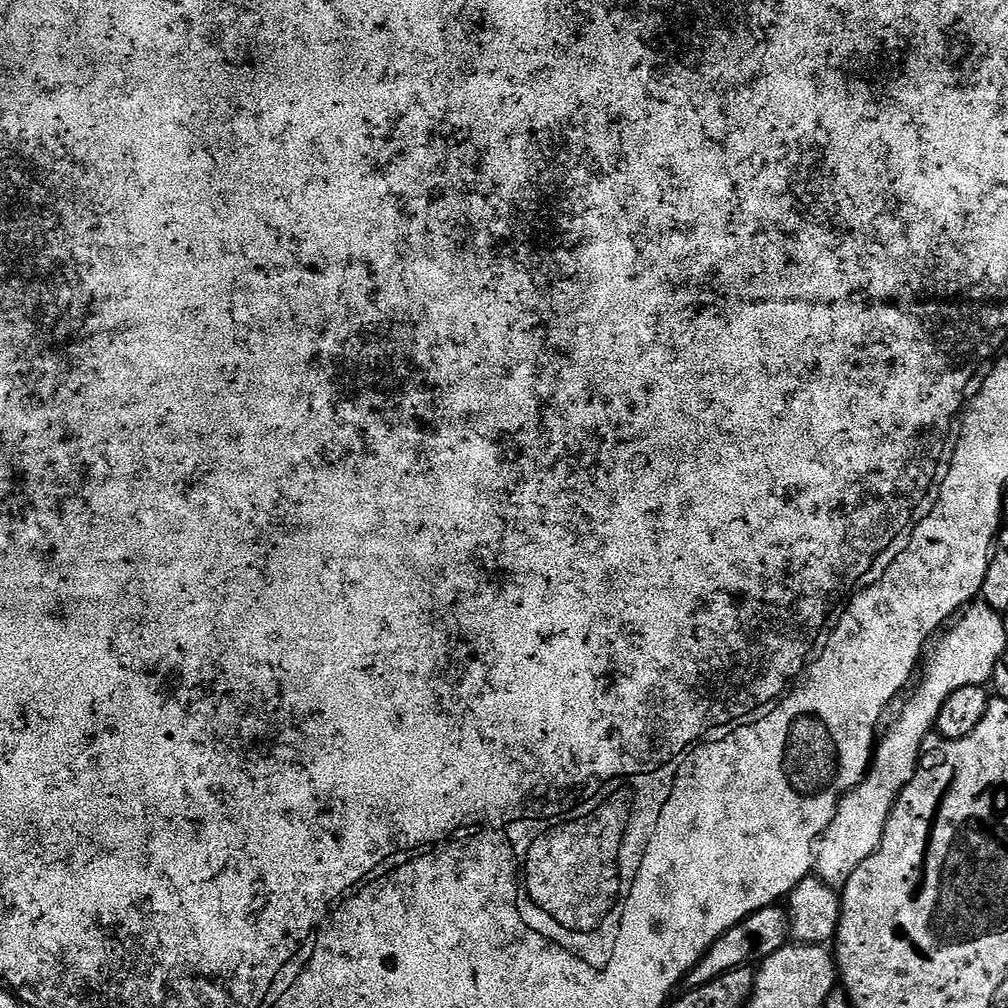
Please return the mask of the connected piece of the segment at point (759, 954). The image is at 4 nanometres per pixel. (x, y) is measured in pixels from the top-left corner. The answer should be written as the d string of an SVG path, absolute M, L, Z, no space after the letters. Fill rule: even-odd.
M776 904L766 906L726 930L726 934L722 934L711 944L706 954L702 954L699 962L685 974L683 991L692 992L695 988L706 986L706 982L714 982L714 978L735 968L759 965L760 961L770 958L770 954L778 954L778 950L782 950L789 940L787 911Z

